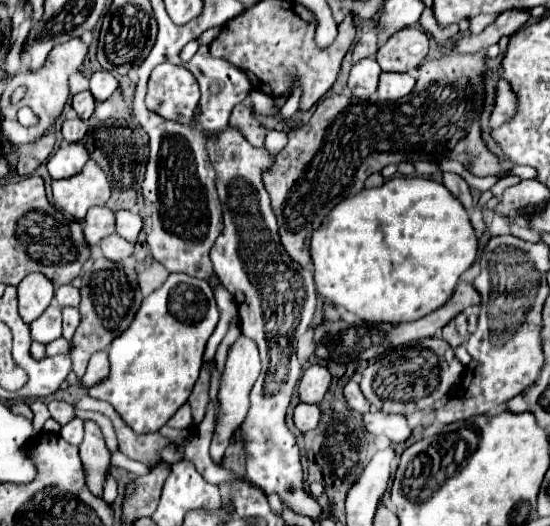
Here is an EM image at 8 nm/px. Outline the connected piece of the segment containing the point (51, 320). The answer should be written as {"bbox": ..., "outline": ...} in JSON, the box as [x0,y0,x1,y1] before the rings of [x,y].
{"bbox":[30,303,62,345],"outline":[[[52,303],[36,321],[30,323],[32,329],[32,339],[38,343],[48,345],[50,341],[58,339],[62,335],[62,317],[60,317],[60,307]]]}

